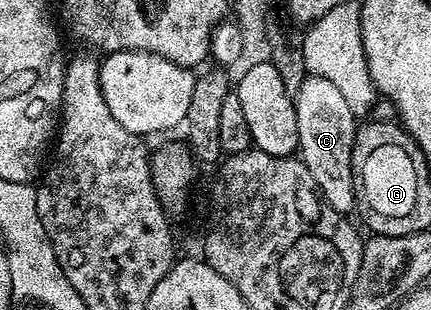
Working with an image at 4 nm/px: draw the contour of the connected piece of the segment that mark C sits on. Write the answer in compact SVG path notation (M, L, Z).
M307 74L299 91L292 96L296 109L298 126L298 151L303 165L312 173L323 199L332 209L343 213L355 210L354 170L352 169L352 149L356 117L344 101L340 89L324 77Z

